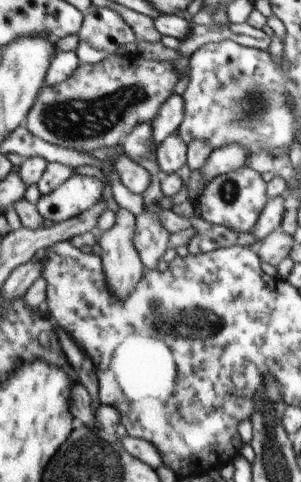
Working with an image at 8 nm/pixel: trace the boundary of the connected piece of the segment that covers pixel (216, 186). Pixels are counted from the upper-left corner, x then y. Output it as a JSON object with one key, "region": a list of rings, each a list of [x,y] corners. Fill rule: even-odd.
{"region":[[[244,165],[238,170],[213,178],[206,184],[196,203],[200,207],[199,216],[211,225],[224,225],[239,233],[252,233],[268,199],[267,182],[250,165]]]}

